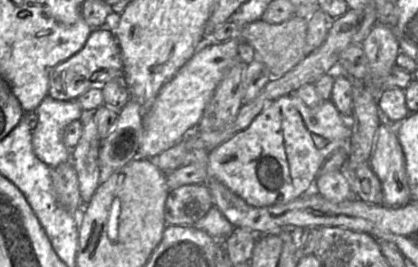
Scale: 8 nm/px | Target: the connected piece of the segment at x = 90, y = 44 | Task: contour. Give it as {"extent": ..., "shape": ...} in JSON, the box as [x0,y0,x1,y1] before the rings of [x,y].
{"extent":[48,30,123,101],"shape":[[[92,30],[83,48],[61,62],[49,73],[48,96],[60,101],[75,101],[90,89],[101,88],[117,76],[123,76],[123,60],[115,35]]]}

